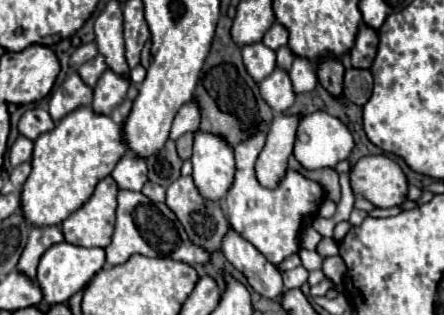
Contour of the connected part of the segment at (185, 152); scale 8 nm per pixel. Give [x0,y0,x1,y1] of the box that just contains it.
[175,133,193,161]

